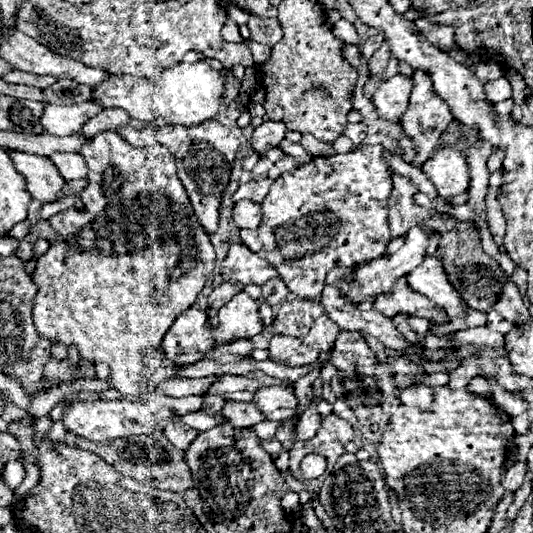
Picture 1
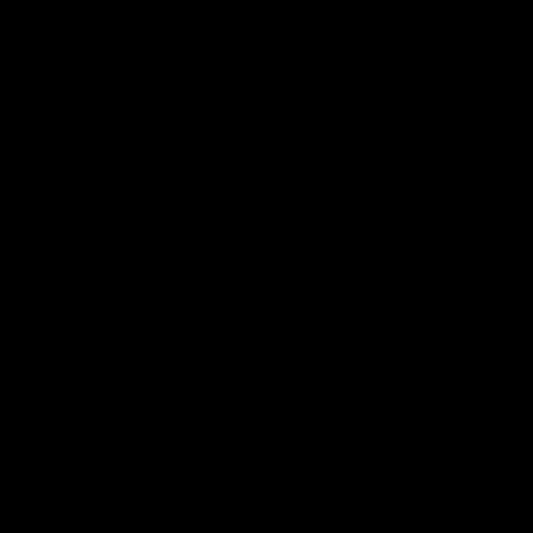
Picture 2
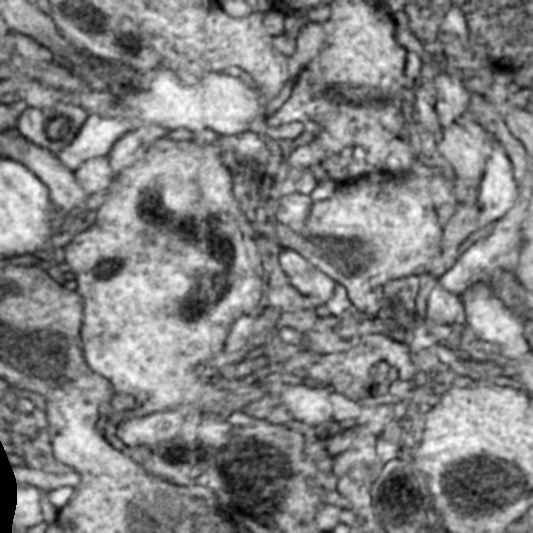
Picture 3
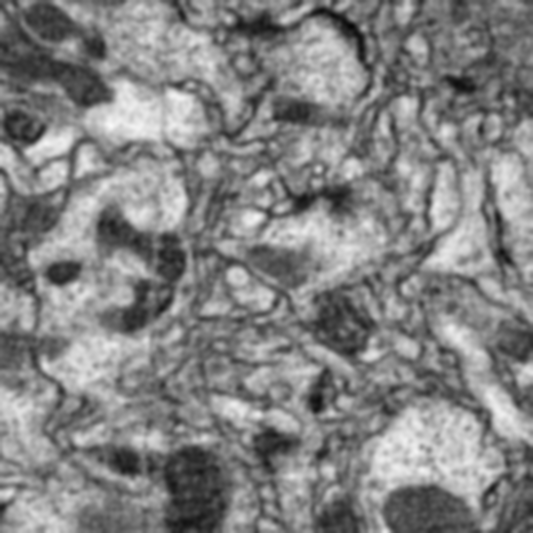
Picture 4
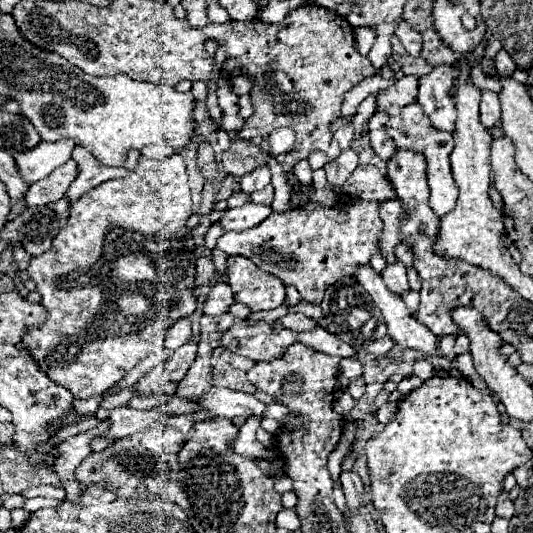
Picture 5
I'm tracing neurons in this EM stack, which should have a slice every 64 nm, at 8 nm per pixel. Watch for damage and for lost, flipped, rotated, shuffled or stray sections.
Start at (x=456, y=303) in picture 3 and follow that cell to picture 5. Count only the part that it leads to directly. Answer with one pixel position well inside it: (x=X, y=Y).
(x=394, y=276)

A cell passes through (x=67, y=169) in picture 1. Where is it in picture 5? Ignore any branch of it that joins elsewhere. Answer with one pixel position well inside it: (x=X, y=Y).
(x=54, y=187)

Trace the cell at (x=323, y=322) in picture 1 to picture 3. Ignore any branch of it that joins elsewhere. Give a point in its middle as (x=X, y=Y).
(x=349, y=372)

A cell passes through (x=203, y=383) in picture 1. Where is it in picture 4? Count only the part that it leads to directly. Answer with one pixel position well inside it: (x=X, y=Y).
(x=119, y=267)

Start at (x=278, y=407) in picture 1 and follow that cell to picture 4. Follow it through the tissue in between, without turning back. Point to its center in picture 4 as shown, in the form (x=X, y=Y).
(x=231, y=409)

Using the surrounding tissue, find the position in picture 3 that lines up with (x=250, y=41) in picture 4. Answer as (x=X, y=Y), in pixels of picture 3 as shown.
(x=284, y=22)

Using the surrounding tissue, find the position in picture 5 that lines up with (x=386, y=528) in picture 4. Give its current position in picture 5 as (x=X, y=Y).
(x=408, y=516)

